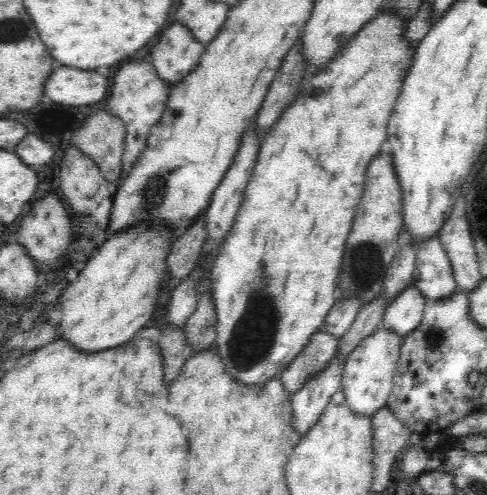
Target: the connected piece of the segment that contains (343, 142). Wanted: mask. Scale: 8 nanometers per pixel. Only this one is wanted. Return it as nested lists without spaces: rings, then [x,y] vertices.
[[[384,5],[372,20],[368,20],[358,32],[314,76],[305,79],[296,98],[282,111],[278,120],[262,134],[262,142],[257,156],[252,178],[244,192],[244,202],[240,205],[236,220],[219,246],[218,258],[212,268],[212,288],[214,305],[216,305],[216,338],[214,344],[220,350],[226,370],[242,382],[260,384],[268,382],[276,373],[282,374],[292,357],[308,342],[308,337],[323,326],[325,316],[335,301],[335,285],[342,264],[346,240],[352,230],[356,208],[364,192],[365,176],[372,159],[382,152],[382,145],[388,140],[388,123],[393,108],[402,92],[403,83],[414,60],[415,48],[407,38],[409,20]]]

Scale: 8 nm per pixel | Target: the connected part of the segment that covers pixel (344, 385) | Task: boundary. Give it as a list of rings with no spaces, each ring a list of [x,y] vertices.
[[[381,325],[370,336],[363,338],[347,356],[342,372],[341,388],[344,389],[350,410],[358,415],[373,415],[373,412],[387,404],[393,387],[398,360],[401,355],[403,336]]]

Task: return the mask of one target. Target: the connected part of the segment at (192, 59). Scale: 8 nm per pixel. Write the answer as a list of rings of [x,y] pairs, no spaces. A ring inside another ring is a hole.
[[[174,22],[162,32],[156,46],[152,46],[150,60],[154,62],[152,66],[156,74],[167,83],[174,84],[196,68],[202,52],[204,46],[192,36],[192,32],[180,22]]]

